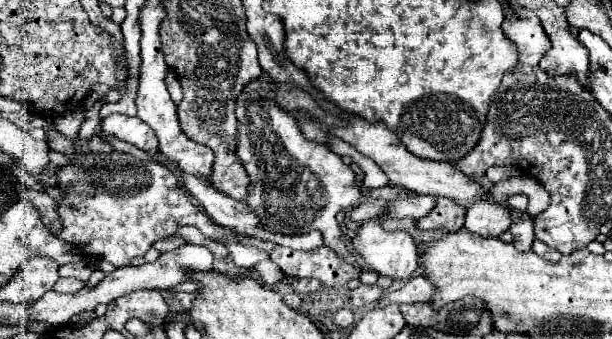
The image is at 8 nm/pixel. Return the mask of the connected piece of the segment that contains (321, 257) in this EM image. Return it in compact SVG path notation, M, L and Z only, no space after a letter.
M275 246L271 250L271 260L291 278L317 278L321 284L339 288L351 278L359 278L359 268L343 262L333 250L321 246L315 252L297 252L291 248Z

